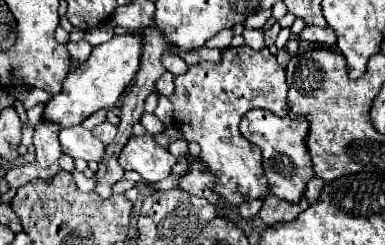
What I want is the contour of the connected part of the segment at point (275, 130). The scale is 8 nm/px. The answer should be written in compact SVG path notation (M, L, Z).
M249 110L249 114L245 114L239 124L241 134L249 142L257 144L263 152L263 168L269 180L269 192L287 202L299 202L305 194L307 182L315 176L311 168L311 156L305 146L305 140L309 136L307 126L309 124L303 118L279 118L269 110Z

